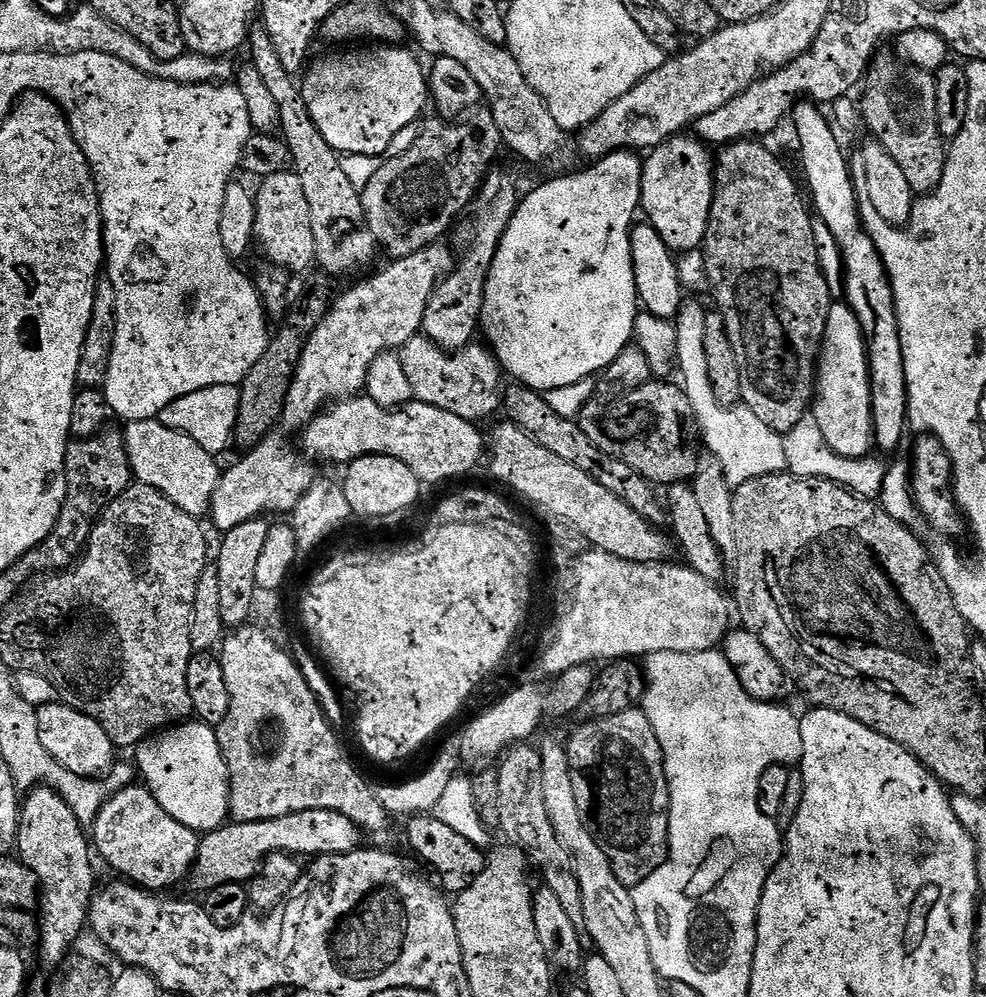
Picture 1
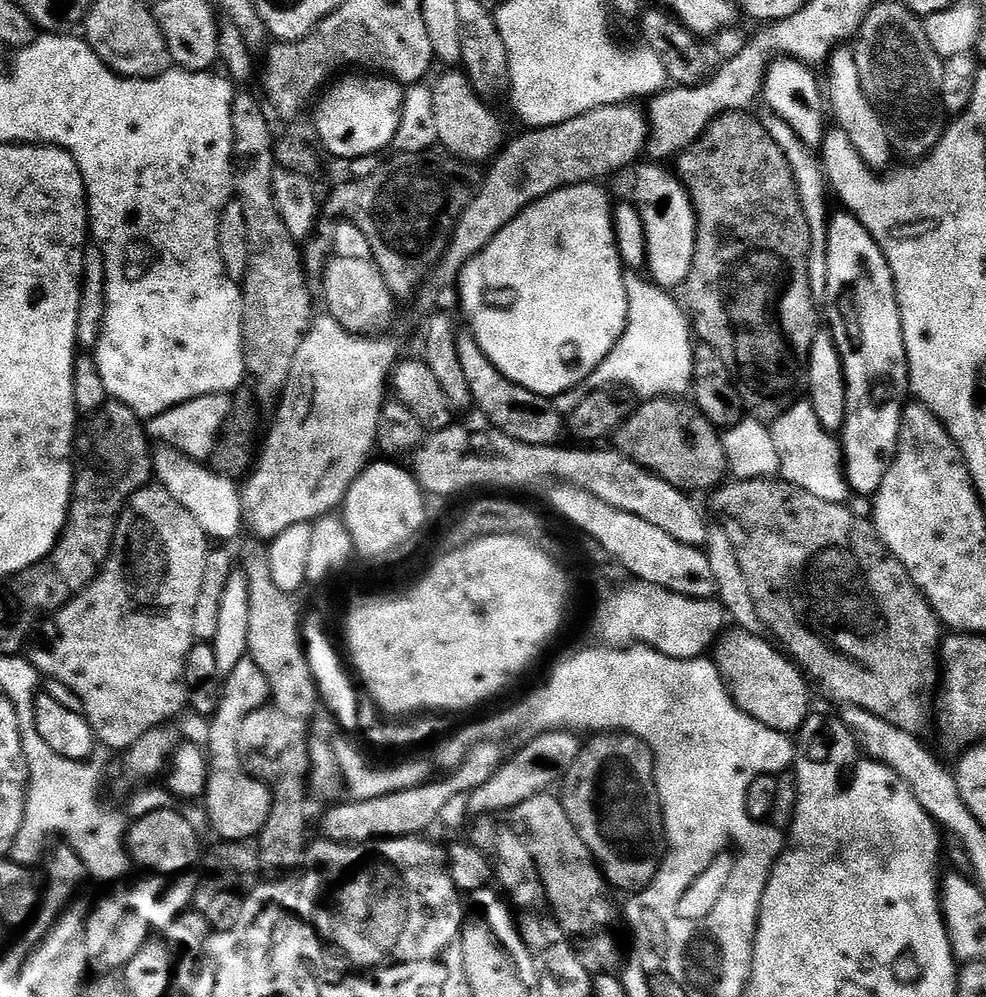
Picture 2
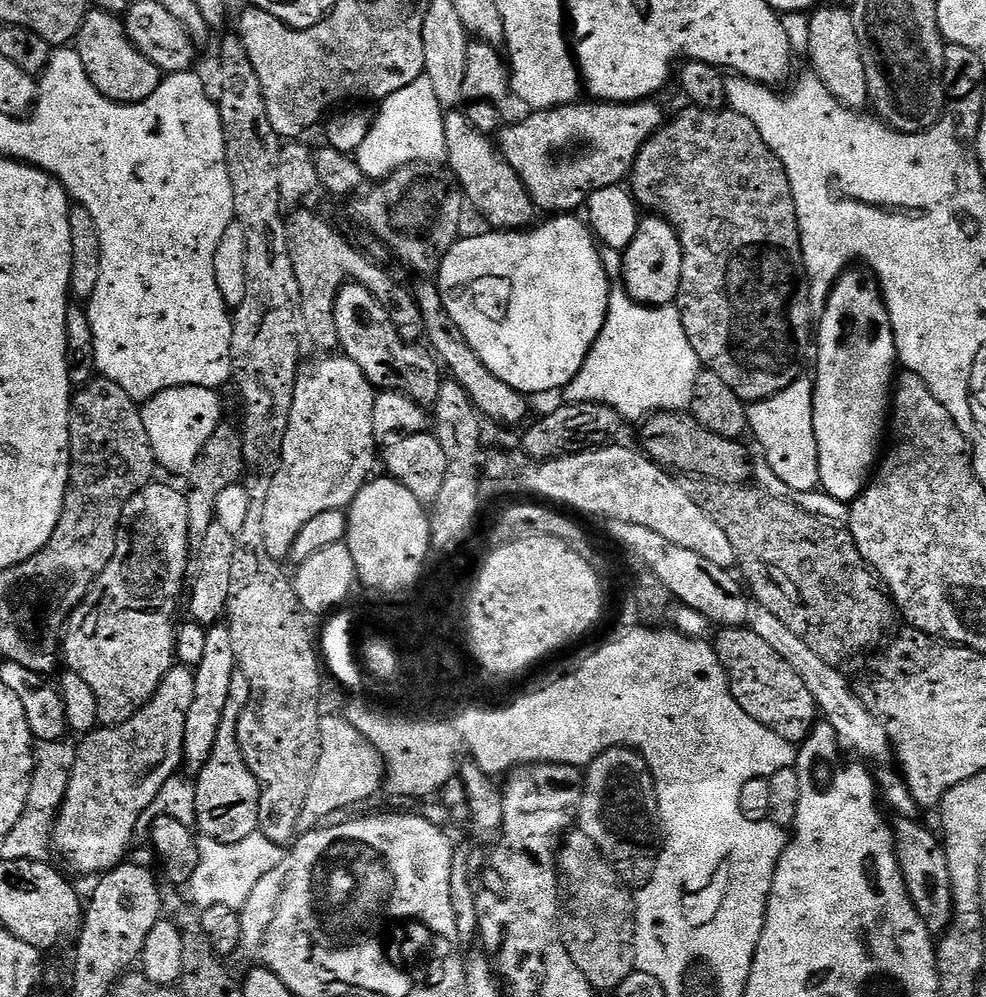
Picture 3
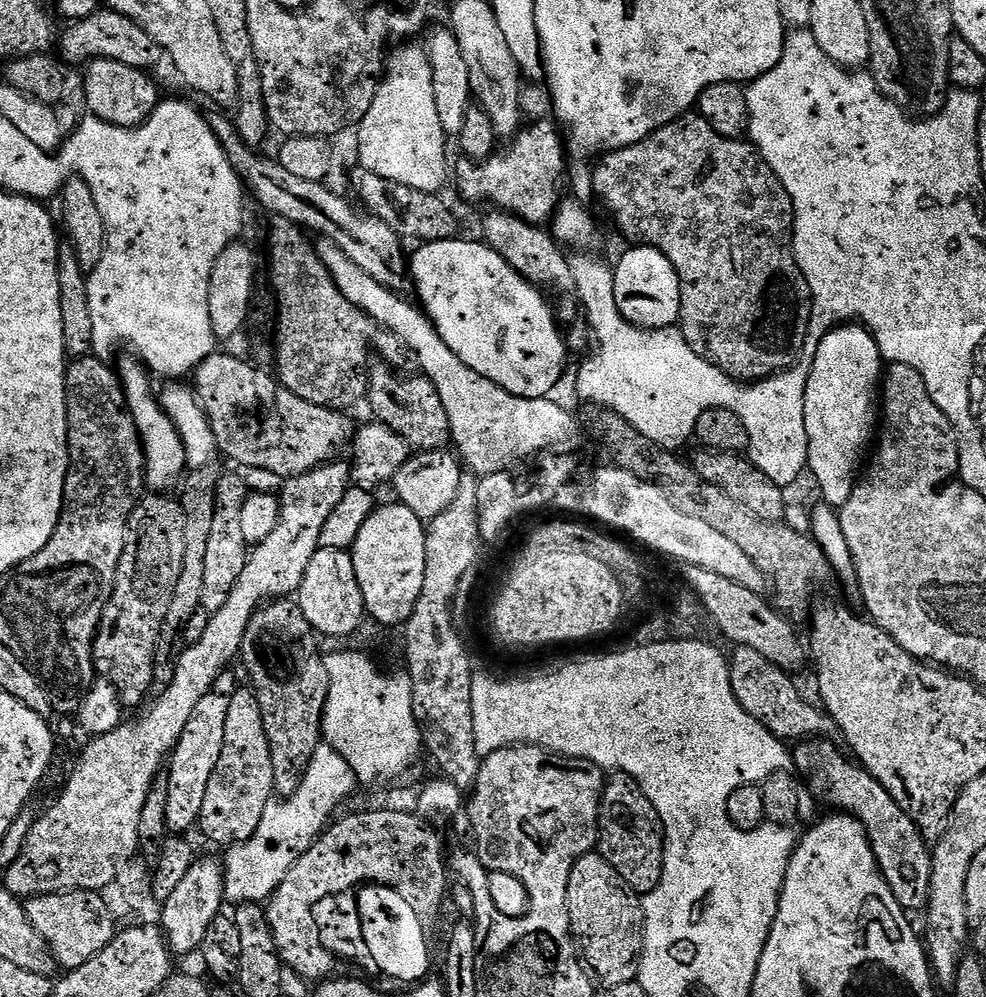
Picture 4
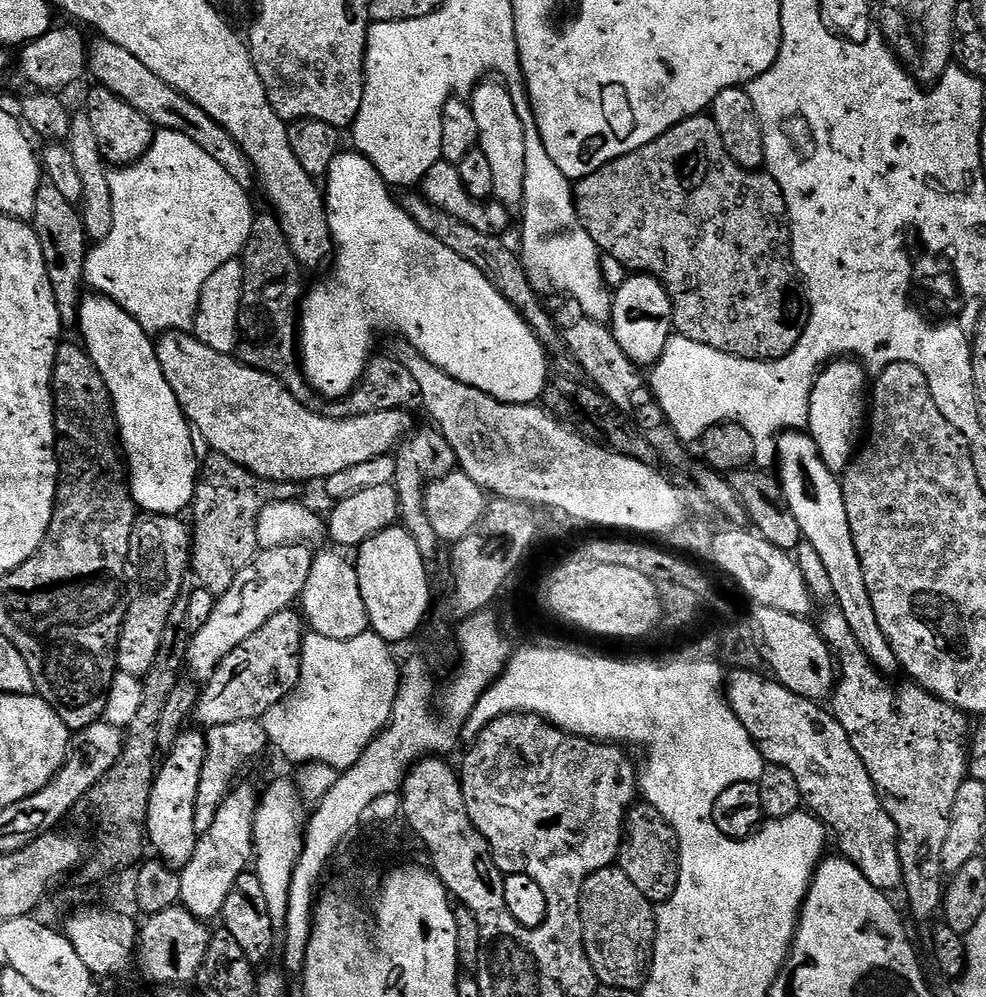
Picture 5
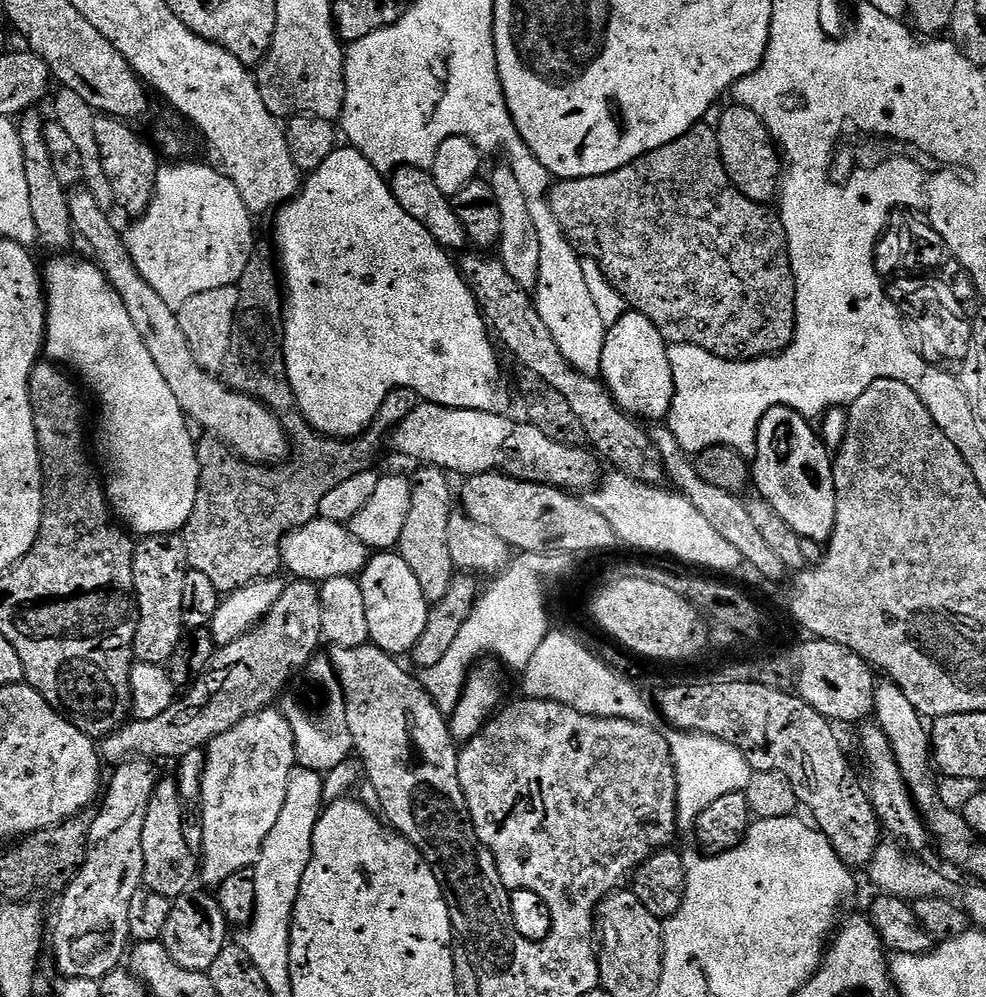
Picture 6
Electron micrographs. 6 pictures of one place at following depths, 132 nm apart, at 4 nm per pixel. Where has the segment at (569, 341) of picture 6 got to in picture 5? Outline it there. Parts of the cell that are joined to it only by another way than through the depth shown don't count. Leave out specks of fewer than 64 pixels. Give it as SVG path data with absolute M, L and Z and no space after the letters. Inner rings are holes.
M529 119L526 130L526 176L524 178L524 225L520 228L520 244L524 247L522 259L528 279L541 289L553 288L565 292L581 314L600 324L612 319L613 289L604 285L604 268L600 265L600 247L586 234L576 213L574 184L558 170L554 158L546 154L546 142L538 130L538 122Z

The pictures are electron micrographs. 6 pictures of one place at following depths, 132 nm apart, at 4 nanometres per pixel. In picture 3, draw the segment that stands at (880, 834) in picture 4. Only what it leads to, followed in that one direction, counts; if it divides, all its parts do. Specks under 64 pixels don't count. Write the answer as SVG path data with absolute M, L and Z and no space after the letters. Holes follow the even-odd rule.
M897 819L894 824L896 857L904 875L906 888L922 922L928 931L943 934L952 920L952 891L950 890L950 870L946 867L946 854L941 837L926 828L920 820Z

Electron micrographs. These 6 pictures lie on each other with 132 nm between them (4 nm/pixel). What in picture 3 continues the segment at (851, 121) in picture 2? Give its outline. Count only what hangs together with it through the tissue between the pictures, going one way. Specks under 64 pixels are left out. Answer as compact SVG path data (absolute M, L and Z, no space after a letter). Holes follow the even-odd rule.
M820 6L811 13L811 16L812 21L808 24L808 52L812 55L811 71L824 83L826 90L830 90L834 98L838 98L838 102L853 110L863 109L869 103L866 62L858 38L858 30L854 30L851 11L847 7Z

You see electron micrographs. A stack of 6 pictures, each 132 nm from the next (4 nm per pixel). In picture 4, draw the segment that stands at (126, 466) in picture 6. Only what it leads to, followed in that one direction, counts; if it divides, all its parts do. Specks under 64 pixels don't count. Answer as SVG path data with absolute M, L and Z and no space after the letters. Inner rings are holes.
M129 358L129 360L121 362L120 368L118 367L118 375L120 386L124 390L124 397L128 403L128 412L134 418L136 430L140 435L140 443L144 447L147 487L152 490L168 490L172 483L175 485L185 475L188 459L184 453L184 443L176 427L162 410L154 388L152 392L153 377L148 369L139 360Z

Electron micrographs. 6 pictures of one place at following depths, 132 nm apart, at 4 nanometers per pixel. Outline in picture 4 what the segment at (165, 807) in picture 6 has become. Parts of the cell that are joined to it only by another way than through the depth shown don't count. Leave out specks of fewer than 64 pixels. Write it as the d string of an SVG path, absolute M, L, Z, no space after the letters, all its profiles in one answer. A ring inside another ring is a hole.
M211 690L206 693L198 706L194 706L194 714L190 714L190 722L186 722L186 730L182 730L182 738L178 738L176 748L172 751L167 765L170 774L170 799L166 805L169 833L188 834L191 828L193 830L197 827L210 776L222 758L226 714L230 709L229 697L227 691Z

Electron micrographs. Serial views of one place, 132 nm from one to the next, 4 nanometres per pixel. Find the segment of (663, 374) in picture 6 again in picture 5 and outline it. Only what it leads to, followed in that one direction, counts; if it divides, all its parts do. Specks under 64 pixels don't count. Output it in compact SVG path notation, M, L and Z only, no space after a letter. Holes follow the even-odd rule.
M632 274L612 298L612 319L610 327L618 346L637 366L655 365L666 350L666 342L674 335L672 326L672 303L668 291L652 276Z

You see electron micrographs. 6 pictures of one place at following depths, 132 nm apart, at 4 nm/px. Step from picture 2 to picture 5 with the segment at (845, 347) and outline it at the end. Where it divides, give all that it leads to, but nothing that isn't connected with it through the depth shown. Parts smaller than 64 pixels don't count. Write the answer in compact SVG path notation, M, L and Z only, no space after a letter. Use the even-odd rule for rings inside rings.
M855 359L833 360L831 364L819 369L810 394L807 435L818 446L825 466L837 474L842 474L852 463L866 428L866 389L870 380L864 377L864 372L865 365Z

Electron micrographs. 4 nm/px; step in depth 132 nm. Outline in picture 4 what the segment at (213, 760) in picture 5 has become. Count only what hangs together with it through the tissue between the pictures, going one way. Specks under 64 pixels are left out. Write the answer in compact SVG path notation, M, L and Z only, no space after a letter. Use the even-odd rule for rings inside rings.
M246 688L232 692L229 697L230 709L226 714L225 741L222 746L222 758L210 776L206 795L202 801L202 810L197 820L197 827L210 841L223 846L244 842L256 832L266 804L273 799L275 788L273 758L270 756L269 739L266 738L265 726L262 723L261 707L258 706L255 691Z

